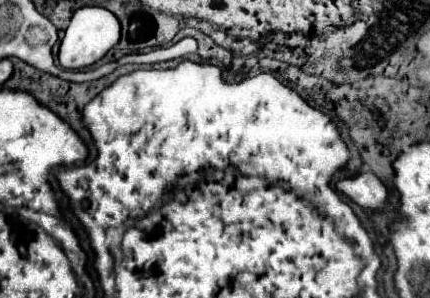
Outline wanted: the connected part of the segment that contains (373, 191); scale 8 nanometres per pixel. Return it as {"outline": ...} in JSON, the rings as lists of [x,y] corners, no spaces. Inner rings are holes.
{"outline":[[[364,168],[352,176],[340,178],[336,182],[336,190],[346,198],[350,198],[352,202],[356,202],[358,206],[370,210],[384,208],[388,198],[386,186],[380,182],[380,178],[374,176],[372,170],[364,170]]]}

